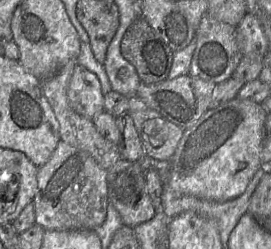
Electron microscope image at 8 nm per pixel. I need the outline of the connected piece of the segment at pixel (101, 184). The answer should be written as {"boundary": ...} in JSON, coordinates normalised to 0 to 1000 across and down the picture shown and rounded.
{"boundary":[[[221,562],[181,643],[140,671],[129,896],[166,928],[351,924],[387,888],[402,819],[395,695],[328,614]]]}

